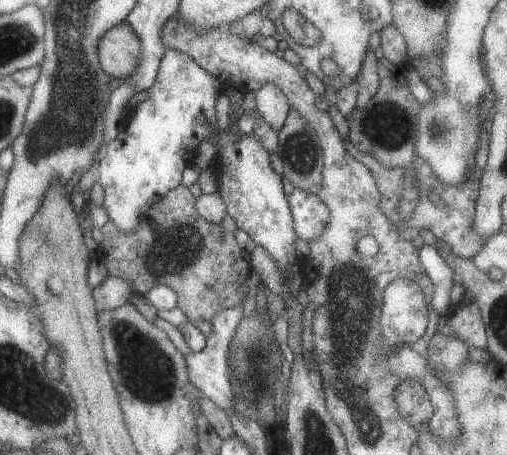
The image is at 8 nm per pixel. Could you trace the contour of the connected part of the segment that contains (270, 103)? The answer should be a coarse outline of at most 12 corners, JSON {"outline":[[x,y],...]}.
{"outline":[[274,84],[253,92],[259,116],[281,130],[290,109]]}

